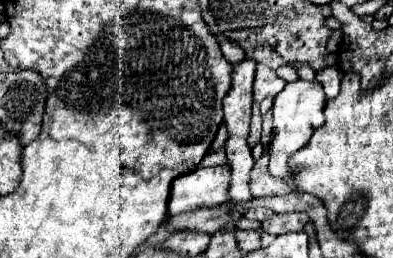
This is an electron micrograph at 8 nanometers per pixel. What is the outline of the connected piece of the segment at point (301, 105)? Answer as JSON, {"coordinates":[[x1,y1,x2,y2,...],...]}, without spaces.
{"coordinates":[[308,80,288,82,284,86,284,90,280,94,276,94,276,100,272,106,272,110,274,110,274,136,270,142,270,164,268,164,268,170,274,176,286,178,286,180,290,178,288,160,296,150,300,150,310,140,314,130,318,126,322,126,324,104,326,104,324,90,322,90,320,82,316,82,316,80,312,80,312,82,308,82]]}

